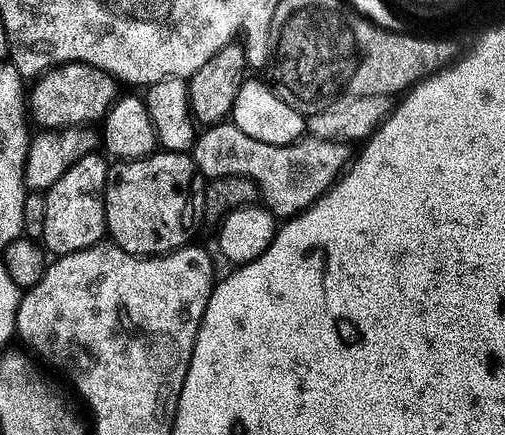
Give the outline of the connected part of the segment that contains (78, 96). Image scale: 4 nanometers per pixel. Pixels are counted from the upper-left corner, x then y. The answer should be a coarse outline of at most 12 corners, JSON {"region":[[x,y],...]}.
{"region":[[89,64],[35,81],[30,120],[44,132],[103,121],[118,82]]}

